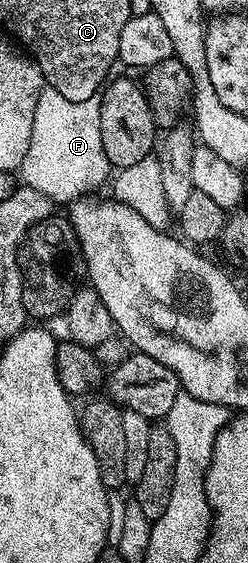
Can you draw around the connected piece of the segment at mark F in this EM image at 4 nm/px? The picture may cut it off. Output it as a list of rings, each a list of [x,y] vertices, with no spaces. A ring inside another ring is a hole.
[[[51,88],[40,91],[38,108],[34,108],[34,128],[30,132],[30,148],[26,148],[26,156],[18,167],[18,178],[23,185],[34,192],[42,192],[53,204],[70,204],[77,198],[91,195],[95,186],[109,181],[110,167],[106,160],[106,152],[102,148],[102,132],[100,131],[100,98],[88,100],[66,100],[62,92]]]

